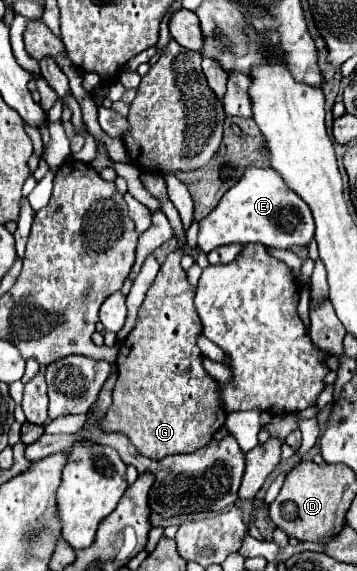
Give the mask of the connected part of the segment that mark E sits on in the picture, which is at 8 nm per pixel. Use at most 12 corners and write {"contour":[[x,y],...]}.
{"contour":[[247,166],[199,222],[199,248],[305,246],[309,206]]}

